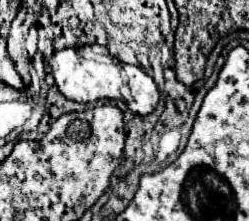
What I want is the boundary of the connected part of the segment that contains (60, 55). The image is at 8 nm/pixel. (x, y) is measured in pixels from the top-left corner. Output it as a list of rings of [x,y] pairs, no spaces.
[[[98,43],[60,49],[50,57],[50,65],[52,65],[52,75],[56,79],[60,93],[70,101],[88,103],[88,101],[96,101],[96,99],[104,99],[104,97],[122,99],[134,115],[152,113],[160,101],[160,93],[158,93],[158,87],[152,81],[152,77],[148,77],[136,65],[120,63],[116,57],[112,57],[108,53],[108,49],[104,45],[98,45]]]

